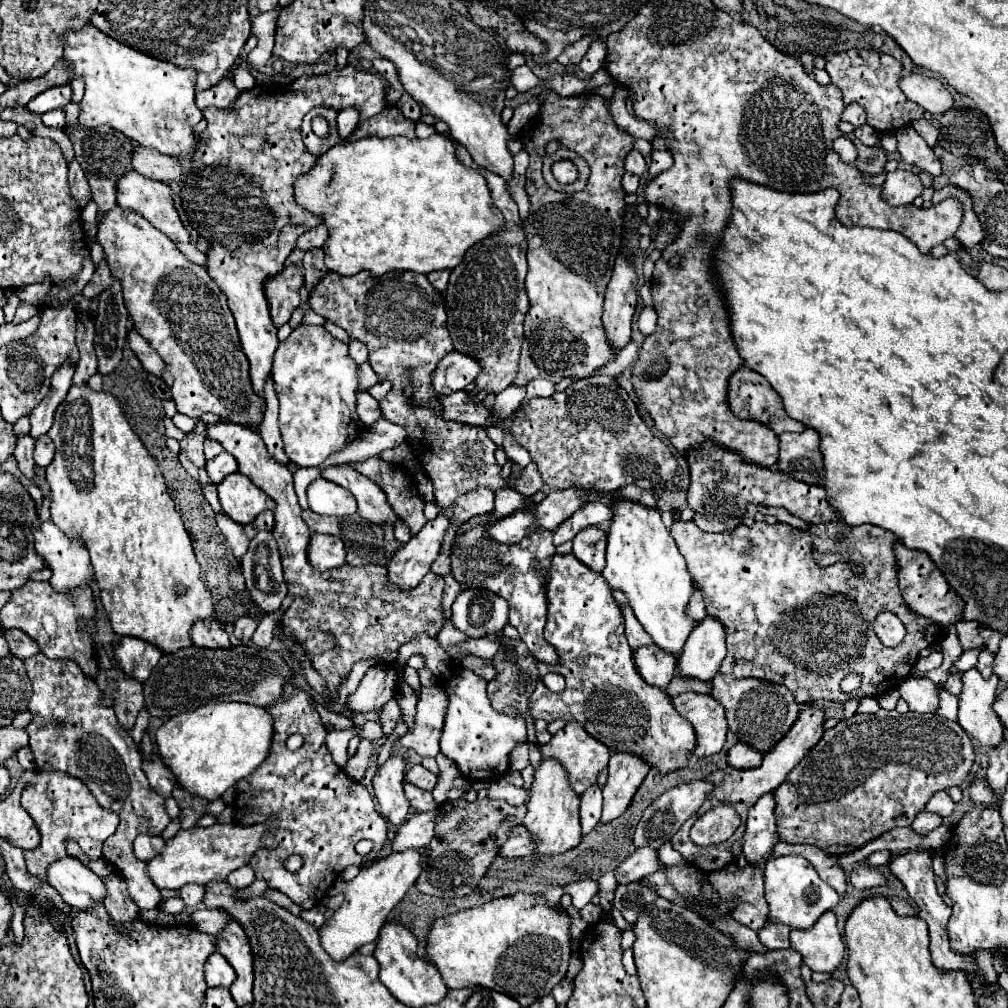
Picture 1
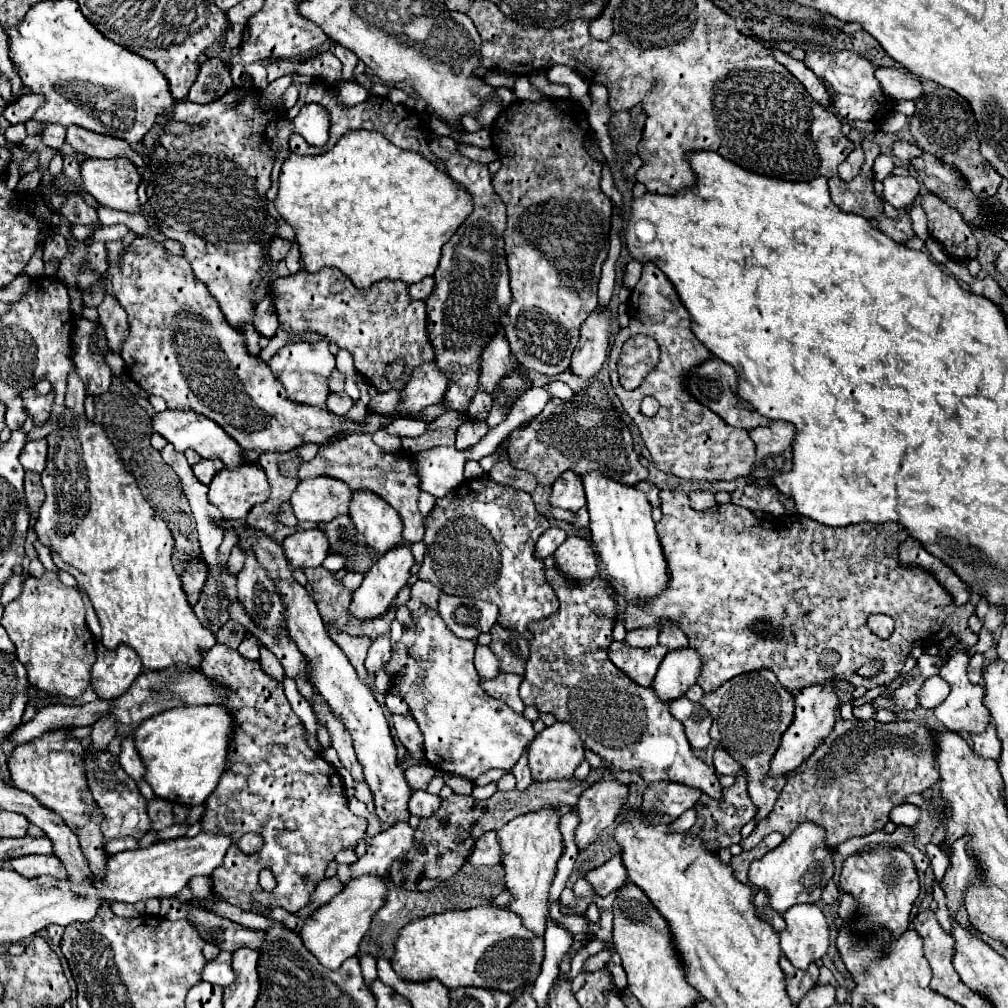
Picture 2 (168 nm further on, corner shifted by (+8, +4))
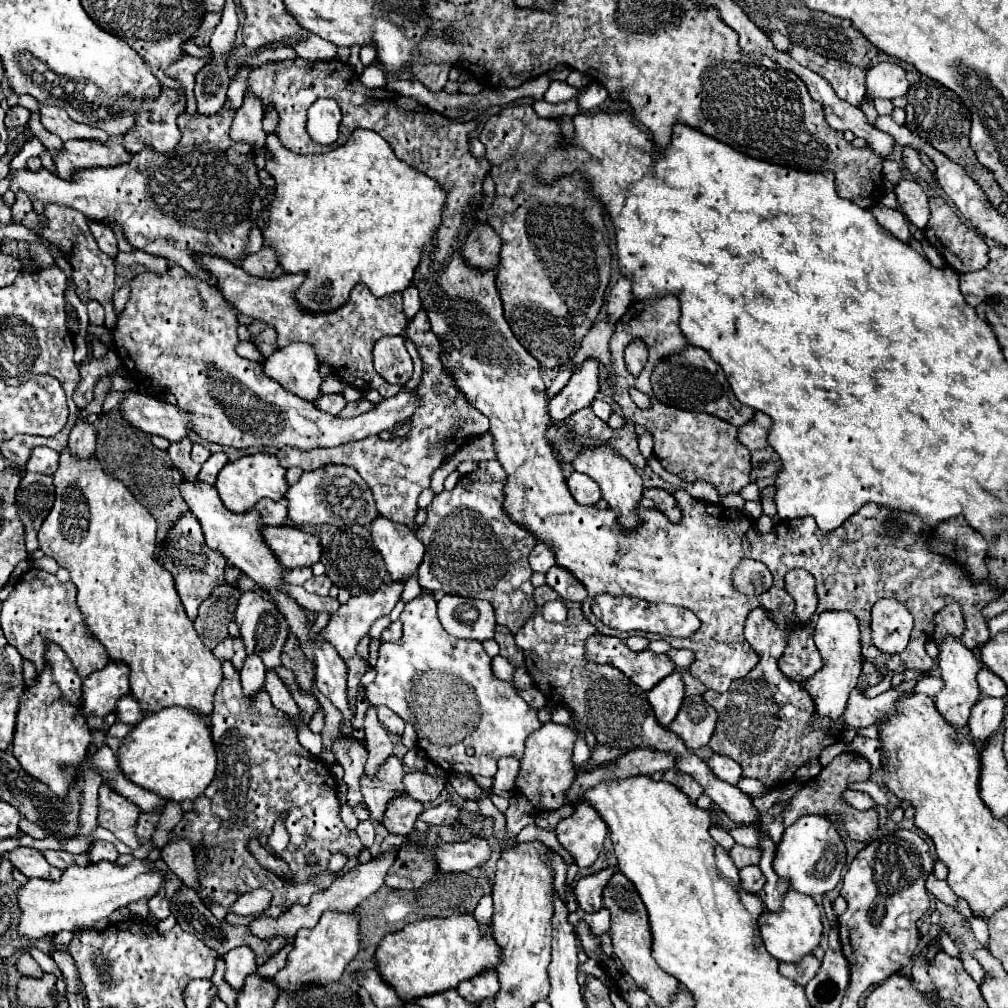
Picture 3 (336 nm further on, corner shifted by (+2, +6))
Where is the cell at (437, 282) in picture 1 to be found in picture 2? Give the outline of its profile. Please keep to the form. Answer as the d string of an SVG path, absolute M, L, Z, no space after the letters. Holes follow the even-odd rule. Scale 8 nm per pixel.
M424 277L422 281L412 283L408 287L408 291L412 293L414 299L426 299L432 293L432 289L434 289L434 277Z

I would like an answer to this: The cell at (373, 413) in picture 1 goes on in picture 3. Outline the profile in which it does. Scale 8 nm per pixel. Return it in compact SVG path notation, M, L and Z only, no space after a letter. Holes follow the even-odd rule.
M338 393L338 395L320 395L320 397L314 401L314 405L316 405L322 413L338 415L338 413L344 409L346 401L344 401L344 397L342 397L340 393Z

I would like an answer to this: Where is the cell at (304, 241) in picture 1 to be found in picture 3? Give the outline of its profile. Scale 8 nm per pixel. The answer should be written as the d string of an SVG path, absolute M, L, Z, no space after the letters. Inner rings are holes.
M262 247L262 251L248 255L242 263L242 269L252 277L268 277L276 267L278 267L276 255L274 249L270 247Z

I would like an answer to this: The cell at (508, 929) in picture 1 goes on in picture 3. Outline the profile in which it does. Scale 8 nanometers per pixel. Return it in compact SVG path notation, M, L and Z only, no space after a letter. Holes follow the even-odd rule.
M472 913L452 915L452 917L444 917L444 919L434 917L434 919L424 919L424 921L406 925L402 931L386 935L378 943L376 953L374 953L376 969L378 969L378 973L382 977L382 981L388 983L404 1003L416 1001L416 999L426 997L426 995L436 995L436 993L446 991L450 987L456 989L460 981L470 979L470 977L482 973L484 969L496 969L498 959L500 959L498 945L492 941L490 933L480 935L480 925L478 925L478 921L474 919Z

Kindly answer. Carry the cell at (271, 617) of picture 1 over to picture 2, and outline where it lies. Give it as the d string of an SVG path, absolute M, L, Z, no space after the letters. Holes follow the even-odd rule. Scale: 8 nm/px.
M244 637L244 641L240 643L238 651L240 651L246 659L254 659L254 661L260 659L260 645L258 645L258 641L256 641L254 637Z

